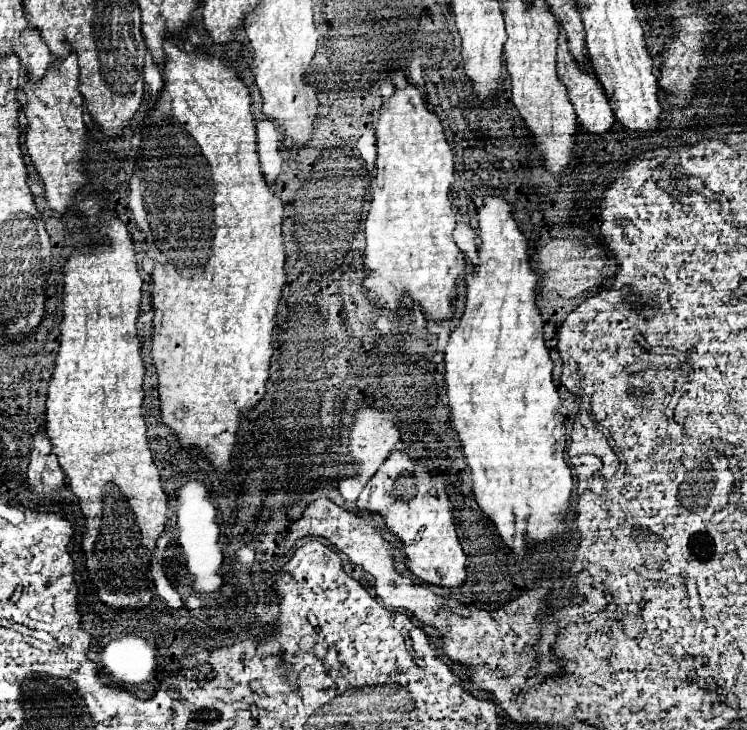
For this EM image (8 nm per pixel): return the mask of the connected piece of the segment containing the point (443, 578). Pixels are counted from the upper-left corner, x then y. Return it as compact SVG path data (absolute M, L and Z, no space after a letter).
M392 451L380 469L370 477L370 481L364 485L358 501L360 511L376 511L386 517L386 527L394 531L400 541L404 543L404 553L408 557L408 567L414 571L414 575L426 583L444 585L444 587L458 587L466 579L466 555L460 547L456 525L454 525L454 507L450 503L448 491L446 491L446 477L426 459L412 457L406 451Z

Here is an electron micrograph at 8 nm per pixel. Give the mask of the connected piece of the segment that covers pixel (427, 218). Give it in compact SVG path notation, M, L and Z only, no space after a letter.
M408 81L404 89L394 89L386 109L380 107L376 123L376 191L372 193L372 209L366 219L366 251L364 267L370 277L364 279L368 297L378 307L394 309L402 301L404 291L422 307L430 319L448 319L452 313L452 299L460 275L464 273L464 261L458 245L452 239L456 225L456 207L450 201L454 183L452 151L448 147L442 121L438 113L424 99L420 89Z

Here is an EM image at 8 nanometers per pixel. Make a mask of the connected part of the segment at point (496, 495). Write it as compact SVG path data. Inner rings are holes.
M486 195L484 197L484 205L478 209L478 231L480 231L480 239L482 245L478 249L480 255L480 265L472 267L472 273L464 275L464 285L466 285L466 303L464 303L464 315L458 323L458 327L454 331L450 331L450 341L446 345L446 359L448 359L448 371L446 371L446 385L448 385L448 409L452 411L452 421L454 427L458 431L460 437L460 445L462 451L466 455L468 467L472 471L472 491L476 497L476 503L480 505L480 509L494 521L500 537L504 539L504 543L516 553L516 555L524 555L526 547L550 541L550 539L562 539L564 533L568 533L570 529L562 523L564 513L568 511L570 505L570 493L572 493L572 473L570 467L564 461L564 447L566 447L566 427L564 427L564 417L560 415L560 395L552 383L552 369L554 363L548 355L548 349L544 345L544 321L542 315L536 307L536 285L540 281L540 275L532 269L530 265L530 247L528 247L528 239L526 235L520 231L516 219L514 219L514 209L512 205L498 195Z

